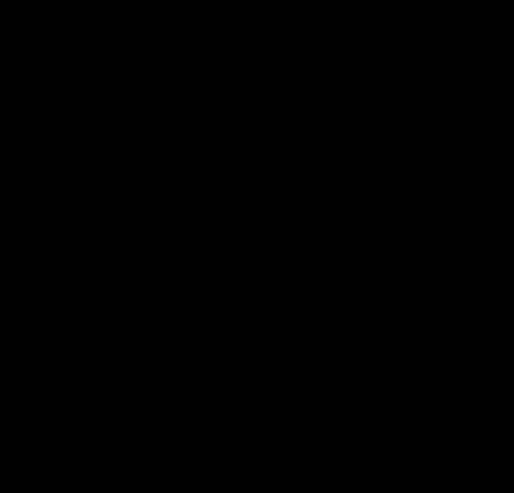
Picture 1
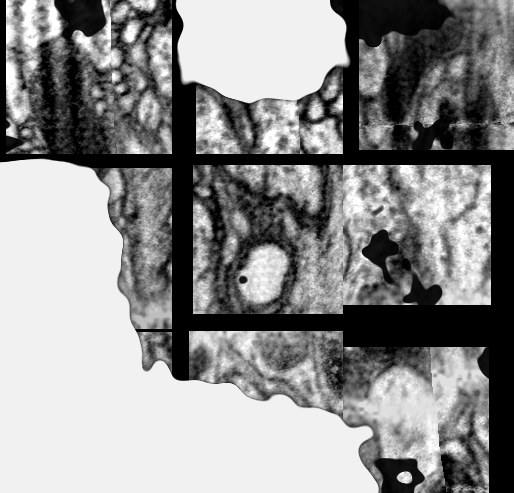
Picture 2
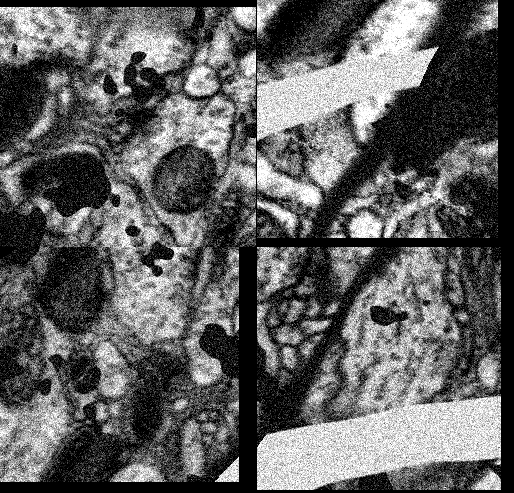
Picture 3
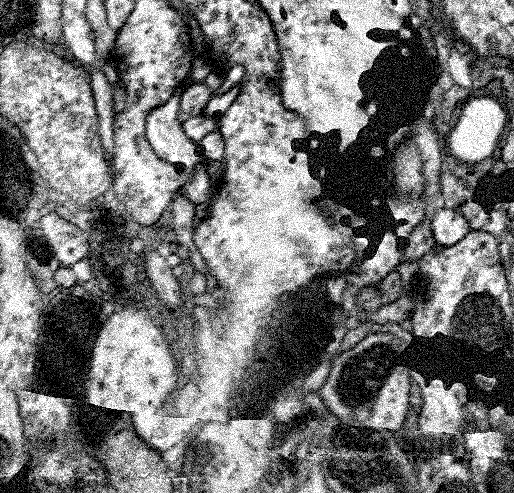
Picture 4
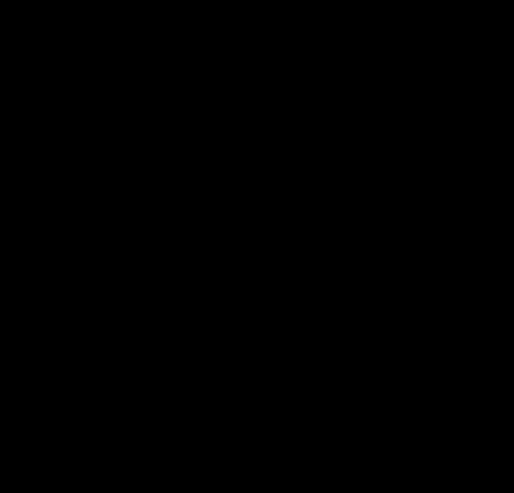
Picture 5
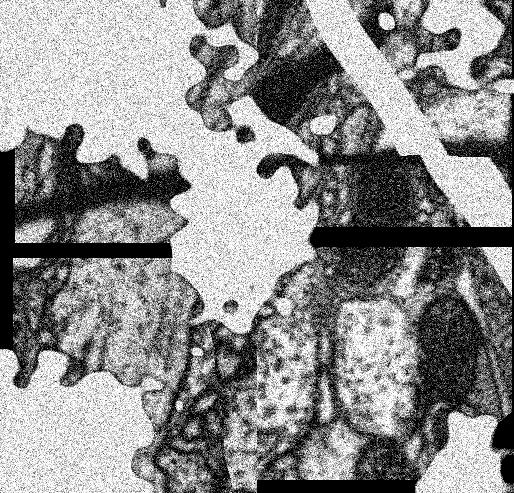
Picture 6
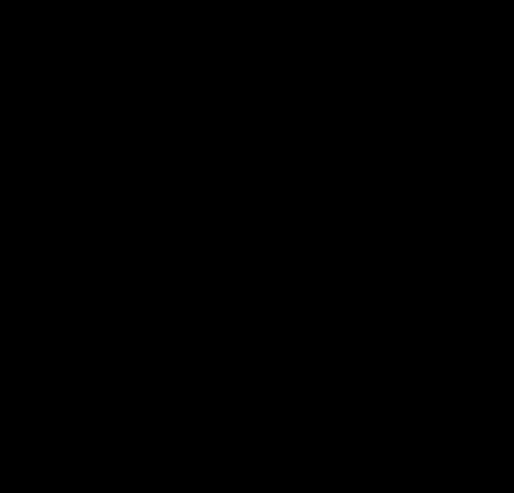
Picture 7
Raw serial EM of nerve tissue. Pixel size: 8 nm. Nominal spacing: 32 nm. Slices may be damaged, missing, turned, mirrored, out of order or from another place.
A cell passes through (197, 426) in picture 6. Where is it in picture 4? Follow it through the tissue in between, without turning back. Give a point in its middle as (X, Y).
(233, 77)

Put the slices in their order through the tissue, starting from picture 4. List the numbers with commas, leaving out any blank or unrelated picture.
4, 3, 2, 6

